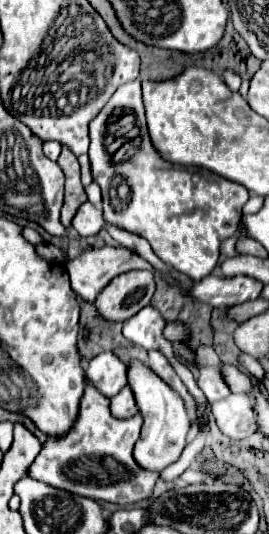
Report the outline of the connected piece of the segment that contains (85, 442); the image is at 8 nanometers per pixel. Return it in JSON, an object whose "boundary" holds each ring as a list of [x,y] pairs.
{"boundary":[[[85,380],[85,394],[79,402],[75,424],[67,434],[59,438],[49,436],[45,440],[39,456],[29,466],[27,476],[53,488],[96,501],[128,505],[149,498],[159,474],[143,470],[133,458],[133,446],[139,440],[143,416],[135,414],[127,420],[115,418],[109,410],[109,404],[109,398],[103,396],[89,380]]]}

